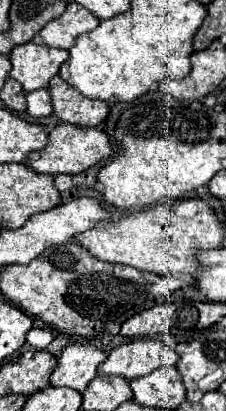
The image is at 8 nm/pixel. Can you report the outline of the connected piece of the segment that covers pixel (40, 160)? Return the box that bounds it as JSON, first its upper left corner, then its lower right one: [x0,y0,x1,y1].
[24,123,112,175]

